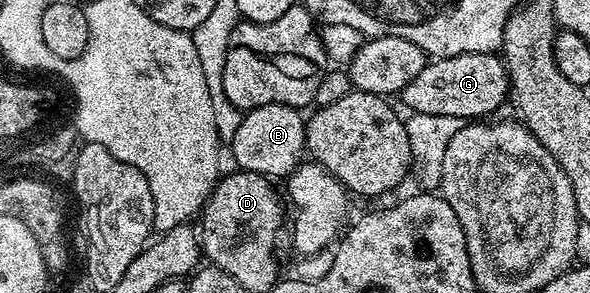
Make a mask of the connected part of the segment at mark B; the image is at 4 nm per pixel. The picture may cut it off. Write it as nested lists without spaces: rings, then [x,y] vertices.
[[[283,104],[256,106],[245,117],[235,133],[229,150],[239,168],[265,174],[272,179],[285,179],[298,169],[306,154],[306,120],[300,110]]]

